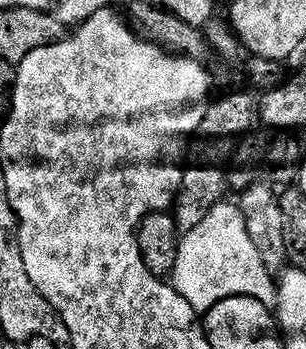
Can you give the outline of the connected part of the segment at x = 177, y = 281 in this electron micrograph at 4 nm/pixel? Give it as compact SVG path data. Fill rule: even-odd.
M233 203L215 206L199 227L180 238L171 284L197 315L208 313L220 301L232 297L250 297L267 306L275 301L274 278L259 259L241 210Z

